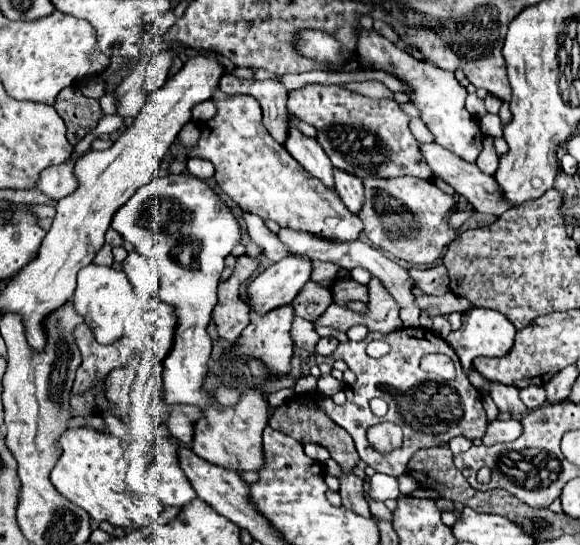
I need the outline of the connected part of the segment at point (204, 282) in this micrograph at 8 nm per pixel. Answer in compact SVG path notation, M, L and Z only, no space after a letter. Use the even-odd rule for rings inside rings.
M155 175L147 185L135 191L135 195L115 213L113 217L113 229L129 241L135 251L147 259L153 259L157 265L157 273L161 277L161 287L157 296L165 303L173 305L177 327L173 337L173 347L165 359L165 371L163 371L163 385L165 385L165 405L171 403L191 403L197 407L209 405L209 395L203 391L203 379L207 375L207 361L211 355L211 337L209 337L209 325L211 325L211 309L217 303L217 283L223 271L223 259L231 253L233 245L239 241L241 231L239 223L233 217L227 203L223 203L211 187L195 179L191 175Z

